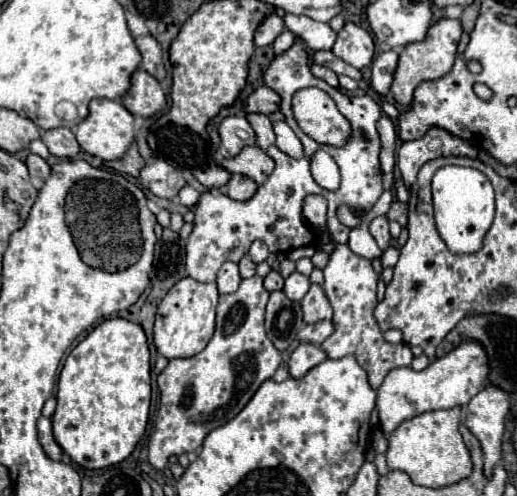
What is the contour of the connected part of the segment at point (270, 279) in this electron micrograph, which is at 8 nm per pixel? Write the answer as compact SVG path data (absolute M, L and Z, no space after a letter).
M270 271L270 273L264 277L264 287L266 287L268 291L278 291L278 289L282 289L282 287L284 287L282 275L280 275L278 271Z

